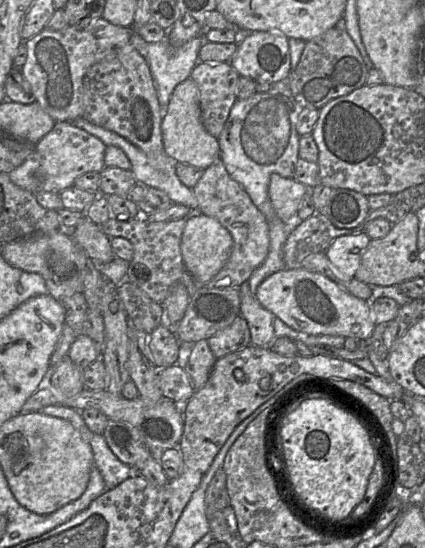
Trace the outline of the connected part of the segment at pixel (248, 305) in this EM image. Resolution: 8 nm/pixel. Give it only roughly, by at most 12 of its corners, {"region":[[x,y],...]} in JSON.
{"region":[[245,281],[240,287],[240,315],[250,343],[269,347],[275,316],[258,301]]}

